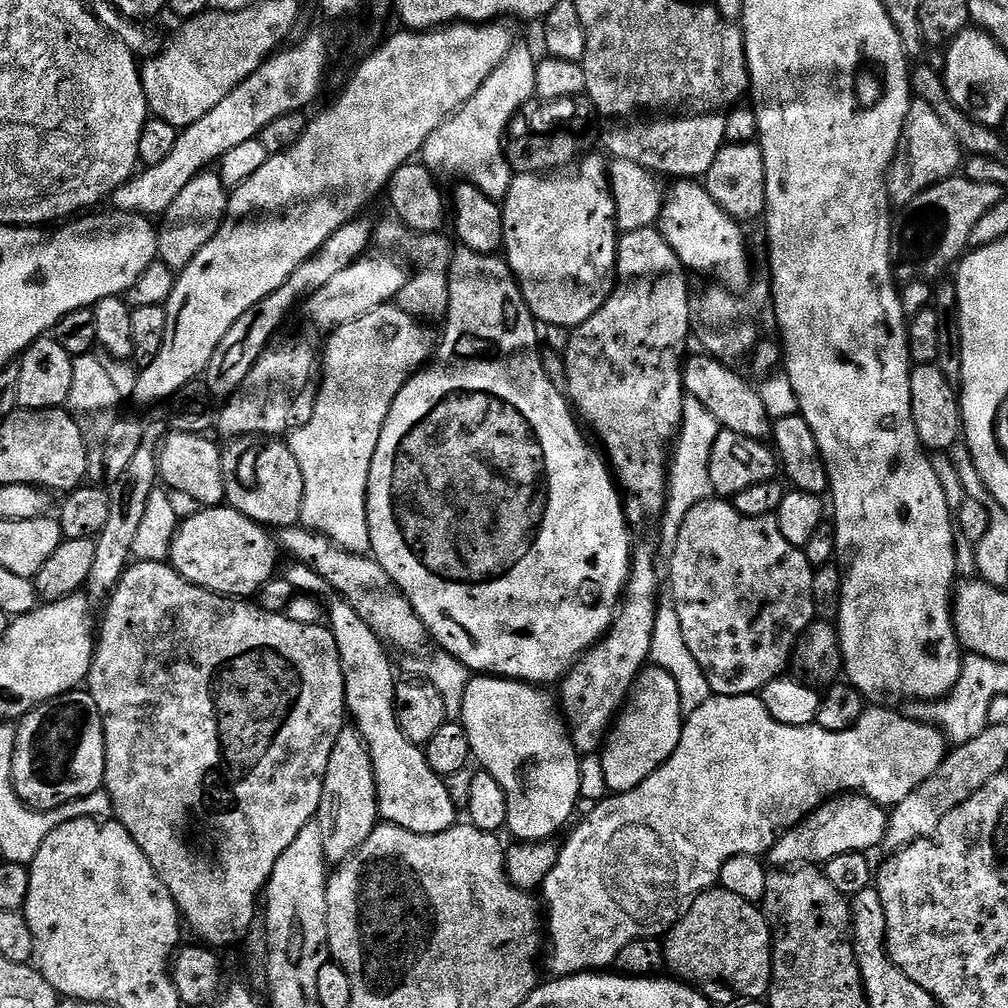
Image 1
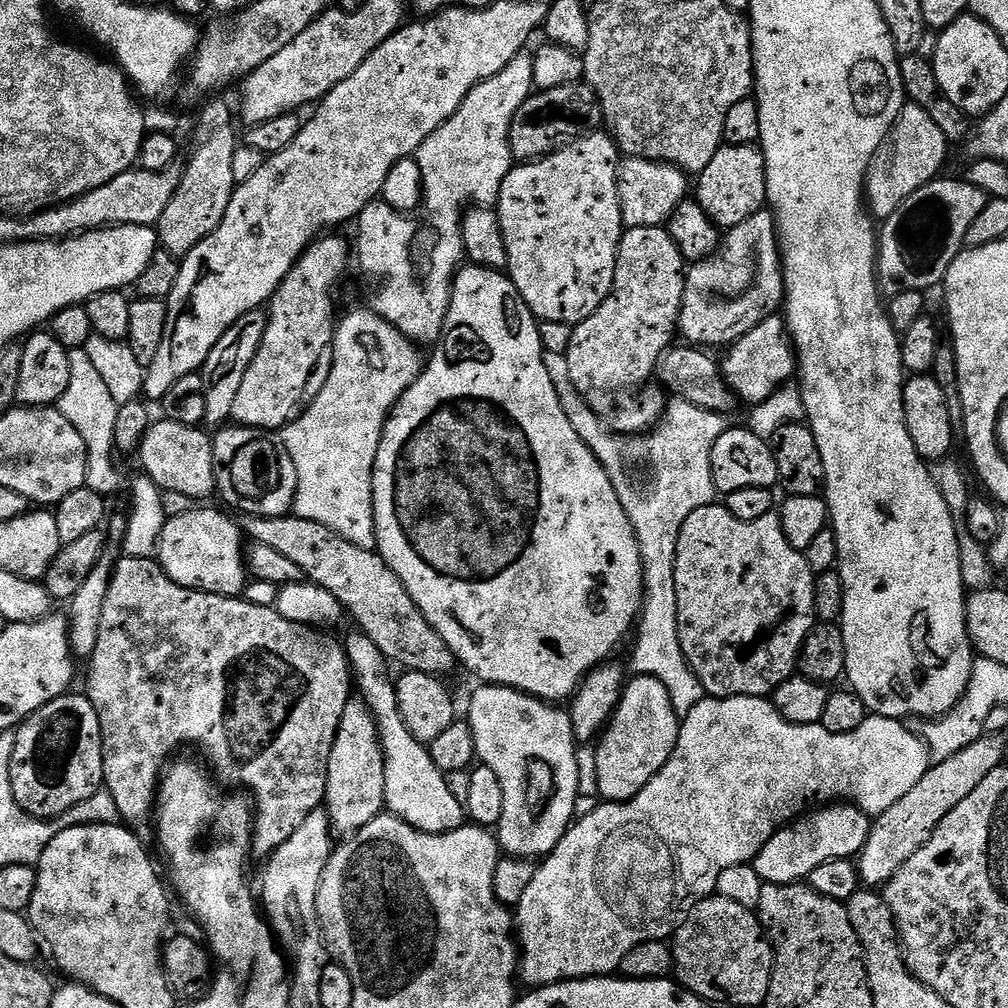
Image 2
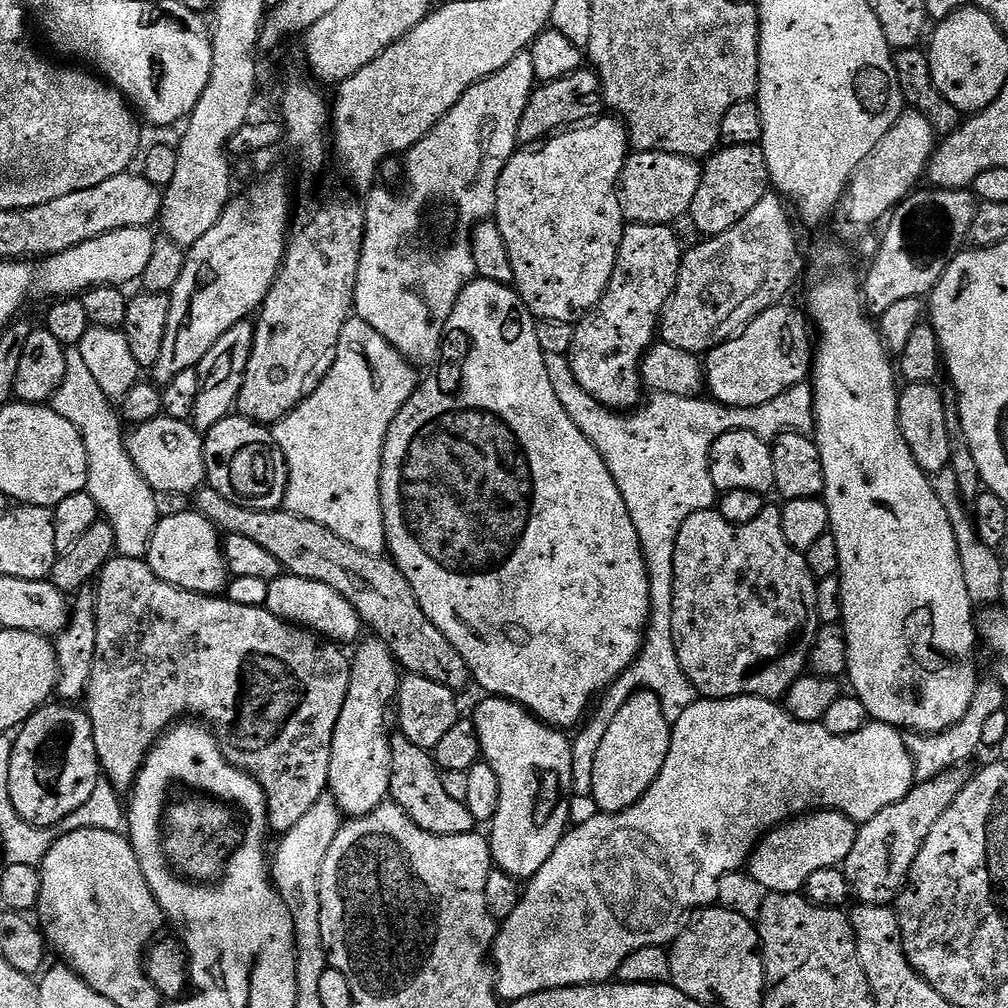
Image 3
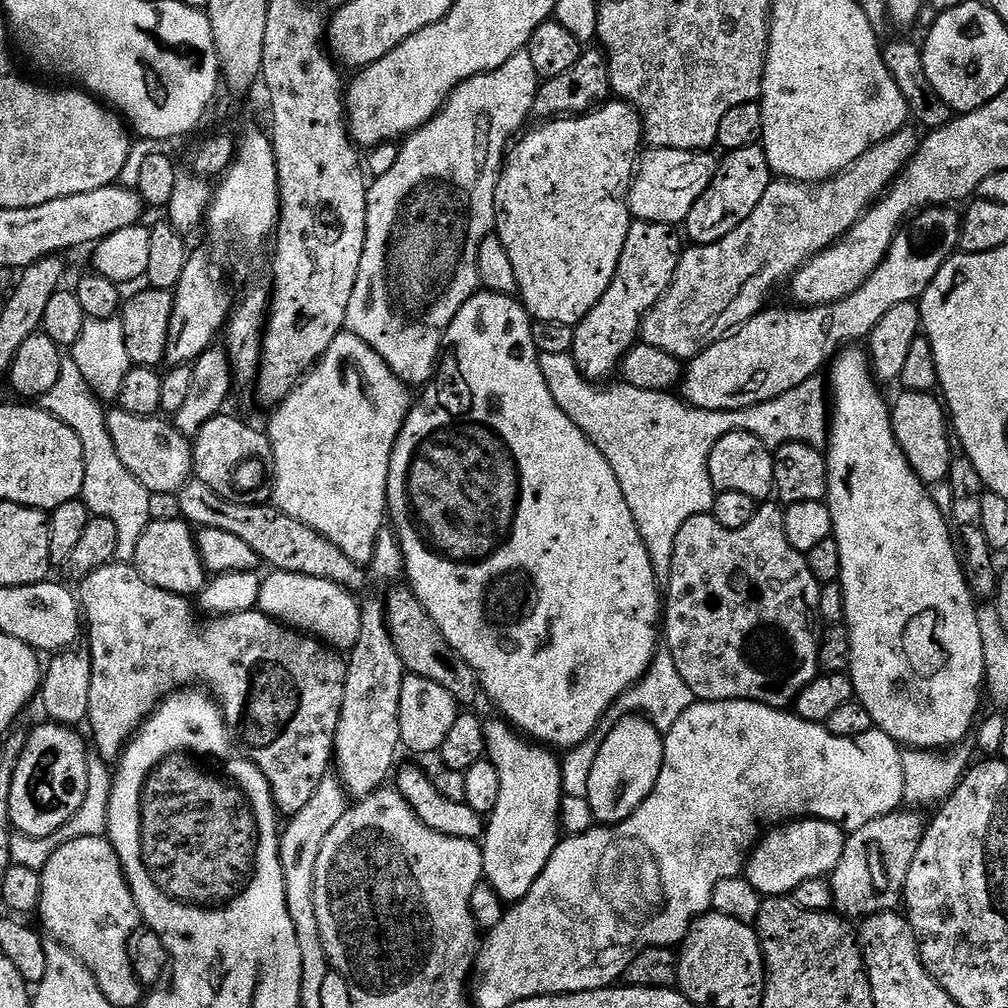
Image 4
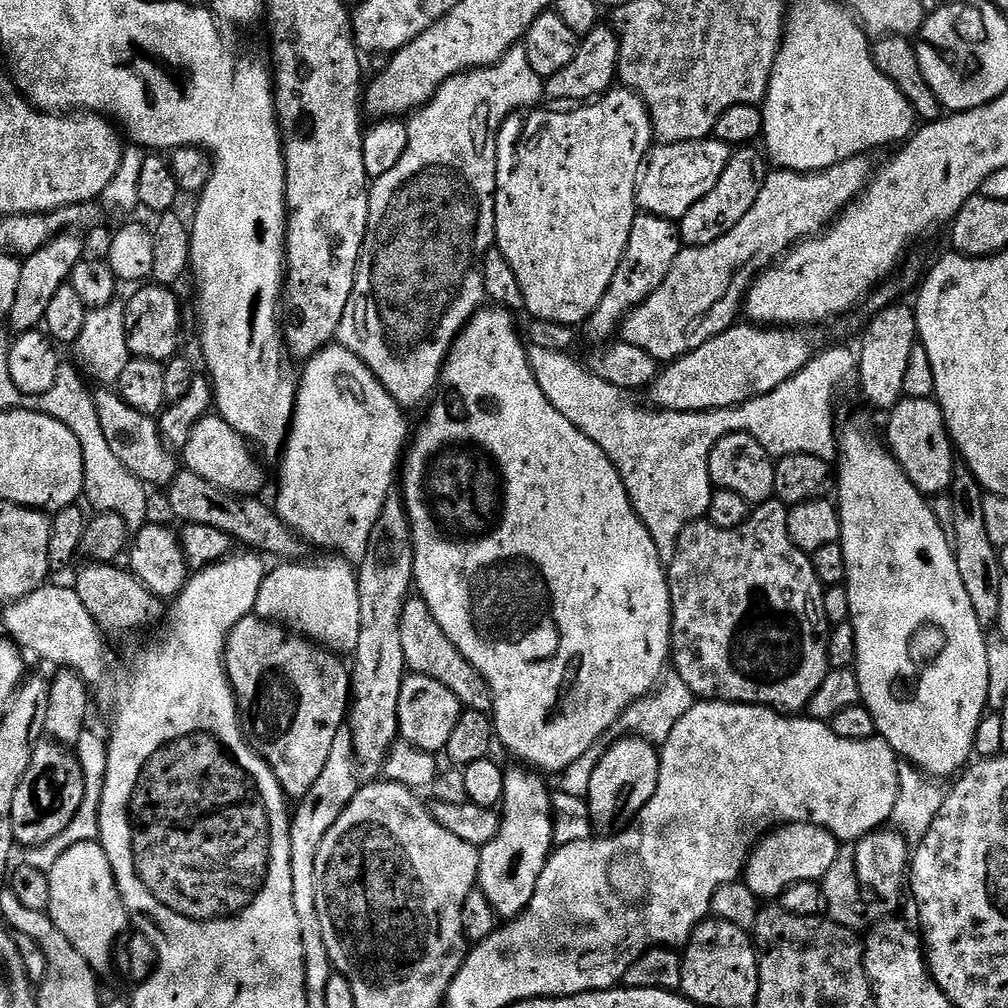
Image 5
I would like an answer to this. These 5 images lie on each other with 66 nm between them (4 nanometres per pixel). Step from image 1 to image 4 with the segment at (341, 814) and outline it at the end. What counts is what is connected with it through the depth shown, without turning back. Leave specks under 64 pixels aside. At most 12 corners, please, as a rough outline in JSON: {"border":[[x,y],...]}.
{"border":[[383,599],[361,603],[334,760],[344,791],[389,783],[406,669]]}

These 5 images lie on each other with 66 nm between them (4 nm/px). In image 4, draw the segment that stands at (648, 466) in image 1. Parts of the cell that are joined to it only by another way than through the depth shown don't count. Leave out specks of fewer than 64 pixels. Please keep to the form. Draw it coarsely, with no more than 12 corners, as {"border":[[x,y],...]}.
{"border":[[636,220],[570,355],[617,375],[678,270],[681,233]]}

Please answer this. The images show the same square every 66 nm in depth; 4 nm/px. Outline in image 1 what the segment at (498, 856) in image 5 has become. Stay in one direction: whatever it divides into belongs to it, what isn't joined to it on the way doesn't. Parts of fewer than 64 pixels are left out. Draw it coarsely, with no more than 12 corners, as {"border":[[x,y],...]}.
{"border":[[469,679],[458,713],[516,842],[577,815],[580,761],[553,693]]}

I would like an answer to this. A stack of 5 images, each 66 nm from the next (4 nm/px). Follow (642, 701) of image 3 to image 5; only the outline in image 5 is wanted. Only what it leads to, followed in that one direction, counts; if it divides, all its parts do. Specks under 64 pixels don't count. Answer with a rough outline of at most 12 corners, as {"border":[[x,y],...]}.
{"border":[[612,740],[590,779],[593,829],[623,832],[654,798],[660,754]]}

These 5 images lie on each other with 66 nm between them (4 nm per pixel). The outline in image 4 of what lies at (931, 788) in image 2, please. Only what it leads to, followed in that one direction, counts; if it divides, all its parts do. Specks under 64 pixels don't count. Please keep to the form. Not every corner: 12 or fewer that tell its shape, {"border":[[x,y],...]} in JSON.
{"border":[[916,810],[866,822],[830,874],[835,911],[901,907],[924,837]]}

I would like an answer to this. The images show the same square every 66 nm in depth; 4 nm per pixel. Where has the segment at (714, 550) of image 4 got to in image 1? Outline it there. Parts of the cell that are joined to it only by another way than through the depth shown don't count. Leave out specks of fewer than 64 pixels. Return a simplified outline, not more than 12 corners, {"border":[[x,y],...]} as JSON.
{"border":[[698,502],[671,545],[718,696],[785,675],[814,569],[775,516]]}

